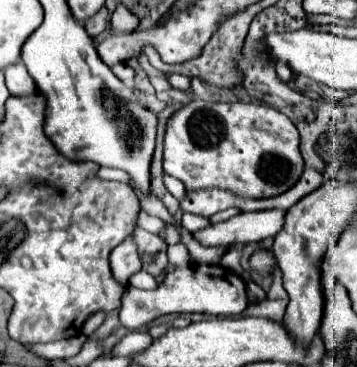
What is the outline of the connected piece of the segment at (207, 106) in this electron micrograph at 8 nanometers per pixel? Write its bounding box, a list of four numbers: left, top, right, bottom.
[164,100,304,198]

